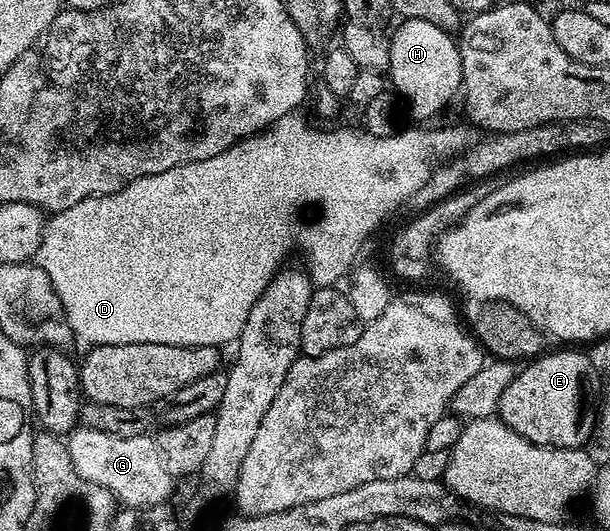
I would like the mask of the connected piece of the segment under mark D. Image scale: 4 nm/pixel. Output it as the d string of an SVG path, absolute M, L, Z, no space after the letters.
M298 112L285 115L281 119L277 119L271 125L266 126L263 132L253 136L247 137L244 141L239 141L233 147L229 147L225 151L221 151L221 155L213 155L213 159L201 159L200 161L194 161L193 163L185 163L184 165L178 165L173 167L169 171L161 171L157 175L145 175L139 177L133 183L129 183L125 187L121 187L121 191L116 193L110 193L109 195L101 195L100 197L90 197L85 199L81 203L73 203L73 207L69 207L65 211L54 214L43 226L43 238L41 239L41 247L37 254L37 264L40 265L45 271L45 275L49 275L49 283L53 283L53 291L57 291L57 299L61 299L61 307L65 311L67 321L71 324L72 334L76 338L79 337L83 341L88 341L88 346L94 347L97 345L120 345L121 343L169 343L170 345L213 345L216 347L224 347L236 340L242 328L245 327L245 321L249 316L249 311L252 310L253 305L257 303L257 299L276 274L284 268L285 262L283 260L287 257L287 252L290 251L294 245L299 245L299 249L303 252L303 257L307 260L305 265L306 272L309 274L310 279L316 286L319 287L335 287L340 283L339 280L343 276L352 272L353 266L356 264L355 256L359 253L359 244L362 243L363 237L367 237L375 228L378 227L379 221L383 221L390 215L394 209L398 210L404 203L405 199L409 199L409 195L413 195L413 191L417 191L417 187L421 187L421 183L425 183L425 179L429 179L429 175L434 169L439 168L441 163L446 163L459 156L460 153L465 152L467 149L472 148L481 141L481 133L476 126L470 123L462 123L463 125L455 125L452 129L423 129L427 127L415 127L419 129L407 129L398 131L392 137L389 138L377 138L376 135L371 135L364 131L362 128L358 129L314 129L305 118L299 117Z

